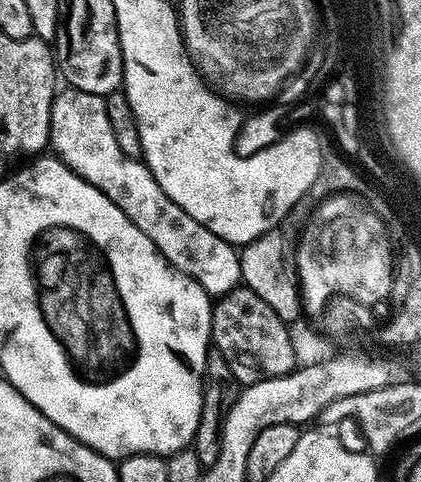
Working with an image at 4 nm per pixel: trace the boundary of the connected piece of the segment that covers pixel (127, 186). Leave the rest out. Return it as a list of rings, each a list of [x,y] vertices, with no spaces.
[[[75,90],[61,91],[52,102],[50,144],[53,149],[56,147],[55,155],[64,161],[67,168],[72,169],[77,176],[81,176],[86,183],[92,184],[106,198],[110,198],[110,202],[114,202],[114,206],[118,206],[118,210],[122,210],[122,214],[126,214],[126,218],[130,218],[130,222],[134,222],[134,226],[138,226],[138,230],[142,230],[142,234],[146,234],[146,238],[150,238],[150,242],[154,242],[156,248],[176,268],[194,277],[209,297],[219,298],[241,283],[240,257],[237,249],[227,240],[218,238],[218,234],[214,234],[194,218],[190,218],[190,214],[186,214],[186,210],[182,210],[165,194],[162,186],[158,186],[152,171],[143,159],[128,156],[124,152],[122,146],[118,144],[118,138],[114,138],[114,130],[110,130],[110,118],[106,118],[103,96]]]

